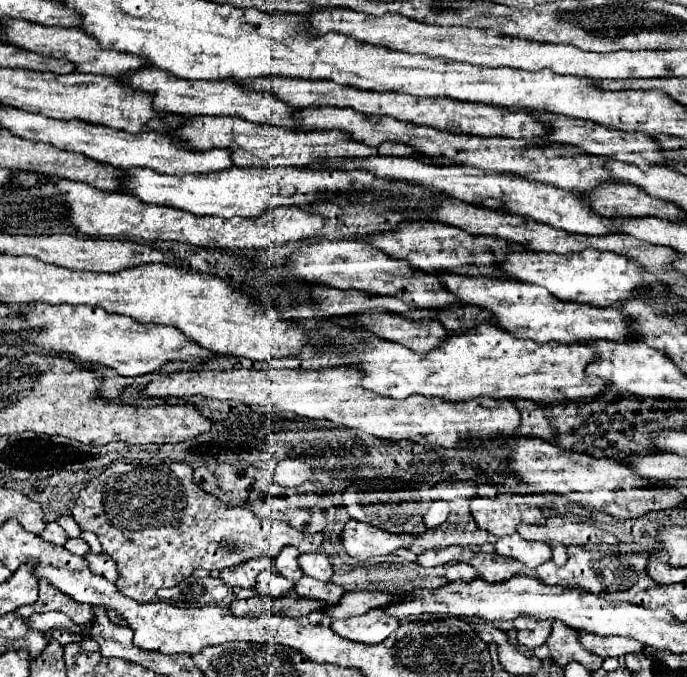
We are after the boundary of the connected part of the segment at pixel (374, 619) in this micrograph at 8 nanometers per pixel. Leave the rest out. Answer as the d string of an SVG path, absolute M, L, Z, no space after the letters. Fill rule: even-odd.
M381 608L369 610L367 614L361 614L361 616L351 616L351 618L331 622L331 630L335 630L335 634L363 644L383 642L397 626L399 626L399 620L383 614Z

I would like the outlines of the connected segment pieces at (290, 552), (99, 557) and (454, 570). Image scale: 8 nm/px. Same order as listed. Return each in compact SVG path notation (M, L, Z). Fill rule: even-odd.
M283 548L281 554L275 558L275 566L277 566L279 574L293 582L297 582L303 576L303 570L299 570L297 558L299 558L299 552L295 548Z
M87 552L87 554L85 554L85 560L89 562L93 574L101 574L101 576L105 576L109 582L115 582L115 580L117 580L117 566L115 566L115 562L111 560L111 556L107 556L105 552L101 552L101 554Z
M453 564L447 568L447 580L449 582L453 582L453 580L469 582L471 578L479 578L479 572L469 564Z

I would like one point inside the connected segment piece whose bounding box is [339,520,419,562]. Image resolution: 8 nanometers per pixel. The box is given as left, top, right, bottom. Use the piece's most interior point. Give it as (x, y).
(361, 541)

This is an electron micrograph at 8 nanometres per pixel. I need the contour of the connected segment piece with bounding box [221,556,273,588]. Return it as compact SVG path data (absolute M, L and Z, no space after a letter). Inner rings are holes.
M259 556L259 558L251 558L247 562L241 562L237 566L225 568L221 572L221 580L229 586L239 586L239 588L253 588L255 586L255 578L261 570L267 570L273 566L271 558Z

